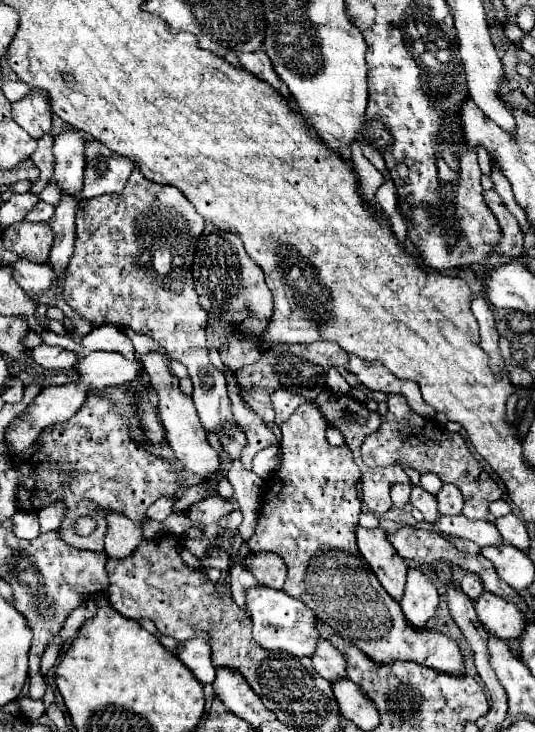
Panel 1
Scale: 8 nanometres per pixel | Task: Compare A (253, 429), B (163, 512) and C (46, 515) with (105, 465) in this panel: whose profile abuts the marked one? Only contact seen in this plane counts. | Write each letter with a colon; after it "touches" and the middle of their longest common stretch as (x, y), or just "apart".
A: apart
B: touches (156, 500)
C: touches (62, 517)

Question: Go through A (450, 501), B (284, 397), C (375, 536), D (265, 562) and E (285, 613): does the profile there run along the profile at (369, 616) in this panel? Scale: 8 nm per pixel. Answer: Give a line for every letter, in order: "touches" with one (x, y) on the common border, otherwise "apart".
A: apart
B: touches (291, 414)
C: touches (370, 568)
D: touches (280, 558)
E: touches (302, 602)

